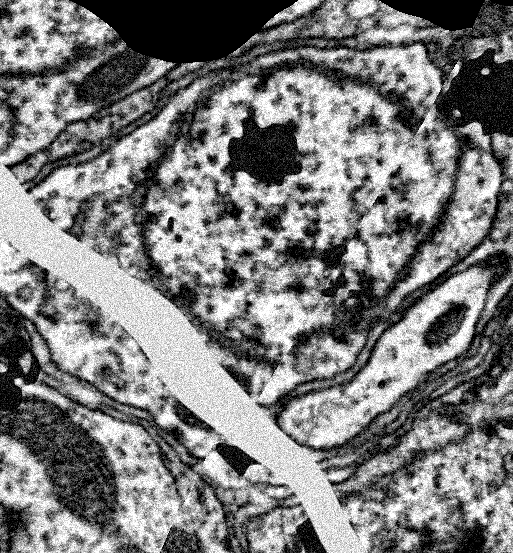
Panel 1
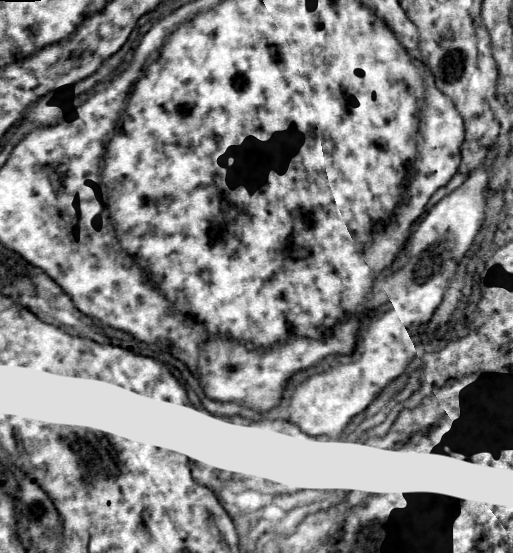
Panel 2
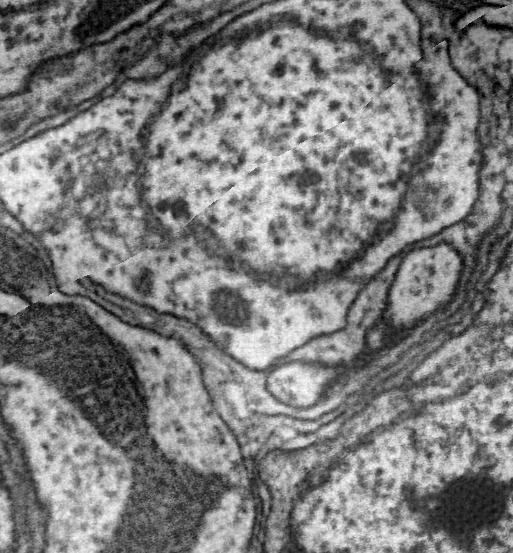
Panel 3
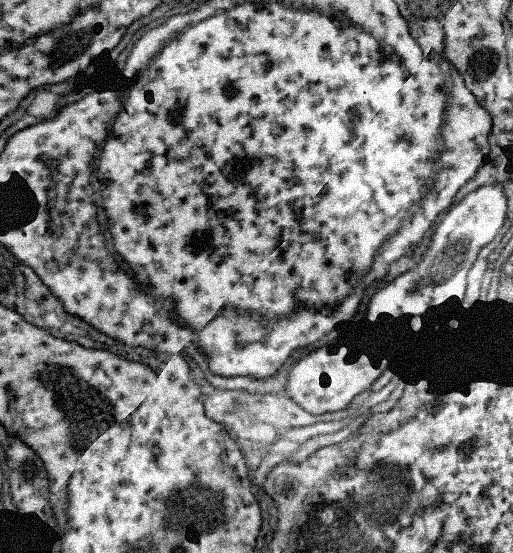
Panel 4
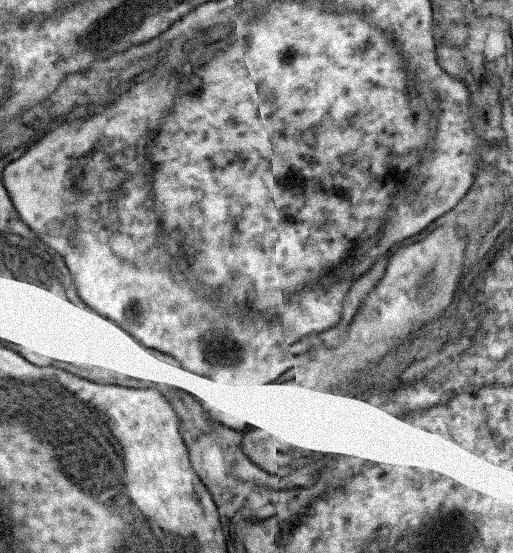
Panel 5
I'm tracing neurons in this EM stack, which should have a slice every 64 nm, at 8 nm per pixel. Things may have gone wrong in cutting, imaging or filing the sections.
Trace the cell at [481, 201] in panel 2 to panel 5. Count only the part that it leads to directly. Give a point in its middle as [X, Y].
[420, 282]

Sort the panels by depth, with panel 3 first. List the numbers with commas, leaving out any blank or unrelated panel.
3, 5, 1, 4, 2

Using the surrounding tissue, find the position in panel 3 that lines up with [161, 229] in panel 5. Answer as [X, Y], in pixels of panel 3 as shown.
[143, 226]

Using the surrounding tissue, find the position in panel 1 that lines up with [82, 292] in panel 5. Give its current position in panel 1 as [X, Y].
[54, 357]

